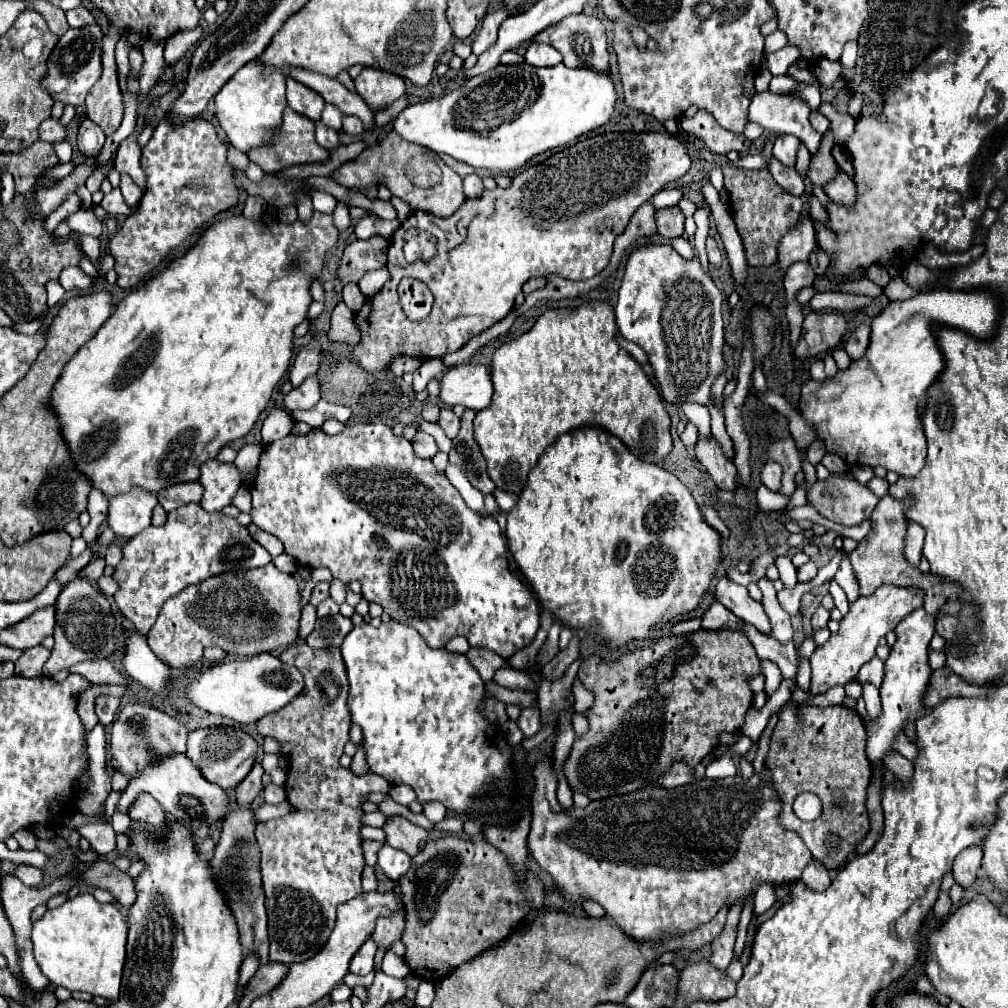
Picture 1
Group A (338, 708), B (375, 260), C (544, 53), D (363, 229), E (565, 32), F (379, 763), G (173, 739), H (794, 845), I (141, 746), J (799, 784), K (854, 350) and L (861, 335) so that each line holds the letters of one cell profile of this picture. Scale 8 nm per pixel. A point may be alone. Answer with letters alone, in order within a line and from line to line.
A
B
C
D
E
F
G I
H
J
K L

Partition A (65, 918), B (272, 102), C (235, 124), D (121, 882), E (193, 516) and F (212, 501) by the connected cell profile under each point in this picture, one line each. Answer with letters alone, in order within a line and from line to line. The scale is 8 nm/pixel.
A
B C
D
E
F

